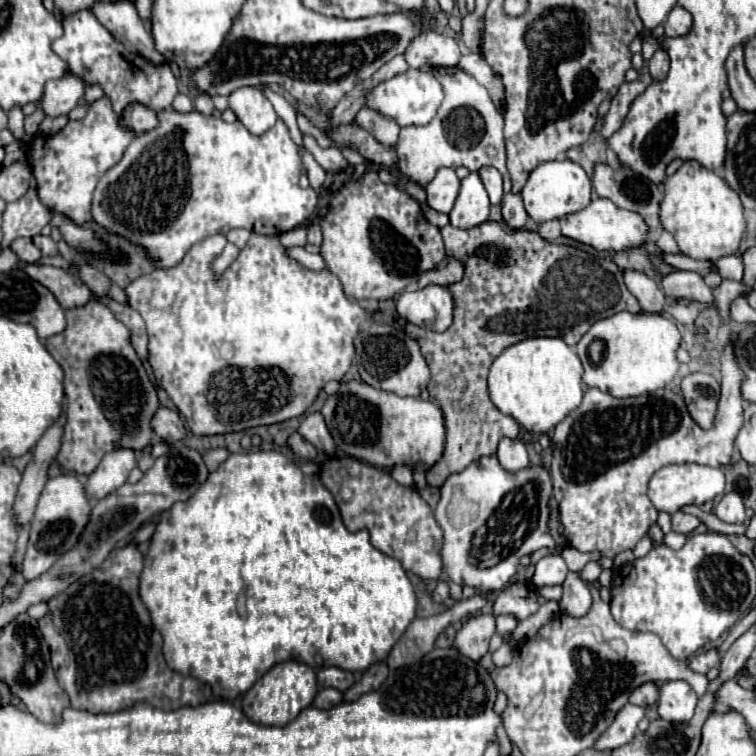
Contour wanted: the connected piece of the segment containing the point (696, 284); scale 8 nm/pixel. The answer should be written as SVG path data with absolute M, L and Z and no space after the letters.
M672 272L662 276L662 290L666 296L678 296L686 300L698 300L698 302L710 302L712 292L704 284L702 276L696 272Z

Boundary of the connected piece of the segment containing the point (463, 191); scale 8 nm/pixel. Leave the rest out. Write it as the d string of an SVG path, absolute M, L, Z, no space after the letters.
M476 172L460 184L458 200L450 212L450 224L454 228L474 228L490 218L490 200L486 188Z

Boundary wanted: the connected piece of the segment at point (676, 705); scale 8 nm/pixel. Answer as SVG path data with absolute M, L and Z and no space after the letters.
M674 680L660 686L658 714L668 722L688 722L694 716L694 708L698 704L698 696L690 688L688 682Z

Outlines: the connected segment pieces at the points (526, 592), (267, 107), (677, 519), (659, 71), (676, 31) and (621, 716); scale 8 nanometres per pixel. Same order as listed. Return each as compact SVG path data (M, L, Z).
M516 580L506 590L502 590L494 600L494 614L512 614L518 620L526 620L538 610L536 590L532 584Z
M254 86L238 88L234 90L234 94L228 96L228 100L230 100L230 108L236 114L236 118L254 136L264 134L278 120L272 104L264 98L260 88L254 88Z
M684 512L672 514L672 530L674 532L692 534L698 526L700 526L700 520L696 516L692 516L692 514L684 514Z
M656 50L656 54L652 56L648 68L650 68L650 74L652 74L654 80L662 80L668 74L668 66L670 66L668 54L664 50Z
M676 6L668 18L666 18L666 36L684 36L692 28L692 18L690 12L684 10L682 6Z
M626 704L610 724L610 728L596 740L594 748L596 750L614 750L618 746L628 744L636 732L638 732L638 722L644 718L644 708Z

